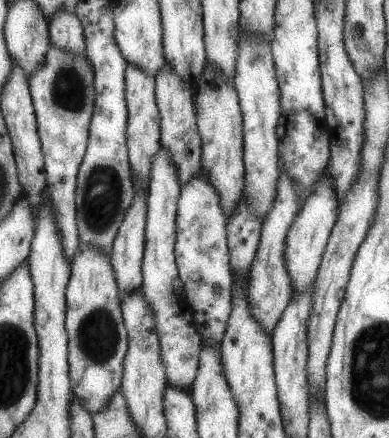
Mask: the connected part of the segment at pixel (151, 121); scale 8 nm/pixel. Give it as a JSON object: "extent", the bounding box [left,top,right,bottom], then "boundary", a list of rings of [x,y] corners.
{"extent":[123,64,160,189],"boundary":[[[127,64],[123,75],[124,97],[127,109],[126,147],[128,163],[139,187],[147,189],[150,181],[151,161],[160,147],[160,114],[154,97],[154,76]]]}

